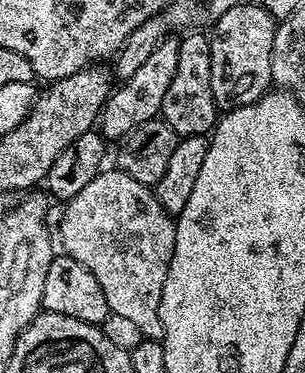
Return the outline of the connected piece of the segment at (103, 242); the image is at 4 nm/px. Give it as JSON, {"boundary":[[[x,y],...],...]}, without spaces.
{"boundary":[[[103,169],[63,207],[66,208],[62,211],[58,231],[56,227],[61,250],[80,261],[80,265],[100,281],[110,314],[132,320],[145,338],[161,340],[164,325],[160,321],[160,297],[164,293],[164,277],[168,277],[168,265],[176,245],[176,219],[164,209],[164,205],[160,205],[155,188],[136,181],[136,177],[128,177],[128,173],[123,171]]]}

